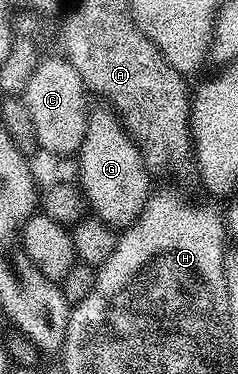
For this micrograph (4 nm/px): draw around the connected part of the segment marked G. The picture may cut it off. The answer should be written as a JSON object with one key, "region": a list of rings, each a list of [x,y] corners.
{"region":[[[93,109],[88,116],[85,138],[78,151],[80,179],[78,185],[91,213],[113,228],[127,228],[144,211],[150,197],[150,171],[144,165],[136,141],[128,135],[111,109]]]}

